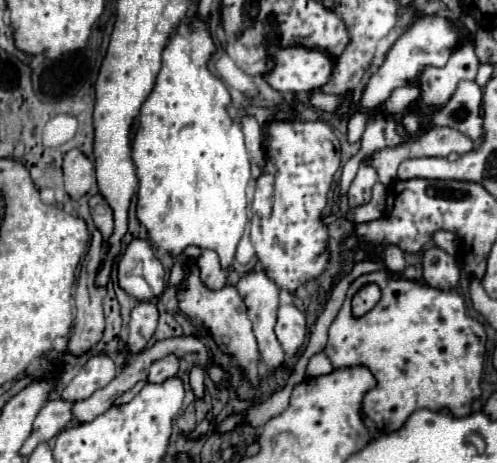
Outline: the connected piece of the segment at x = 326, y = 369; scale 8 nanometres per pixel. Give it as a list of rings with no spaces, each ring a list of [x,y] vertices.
[[[316,353],[310,357],[308,367],[306,367],[306,377],[320,377],[320,375],[328,375],[332,373],[334,367],[330,363],[330,359],[326,357],[326,353]]]

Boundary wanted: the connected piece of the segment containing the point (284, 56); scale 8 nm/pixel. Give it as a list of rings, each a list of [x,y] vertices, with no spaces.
[[[276,39],[270,43],[270,53],[274,55],[276,67],[266,75],[266,81],[276,91],[314,91],[328,83],[332,61],[326,53],[304,47],[280,49]]]

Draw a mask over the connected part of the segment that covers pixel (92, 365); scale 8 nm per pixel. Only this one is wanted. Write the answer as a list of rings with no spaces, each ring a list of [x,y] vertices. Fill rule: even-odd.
[[[94,355],[80,369],[80,373],[64,387],[62,399],[76,403],[88,399],[96,389],[108,385],[116,375],[116,365],[108,355]]]

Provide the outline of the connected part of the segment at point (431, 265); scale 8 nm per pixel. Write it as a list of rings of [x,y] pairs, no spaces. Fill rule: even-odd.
[[[432,247],[422,251],[422,277],[432,287],[452,289],[460,279],[460,269],[450,253]]]

